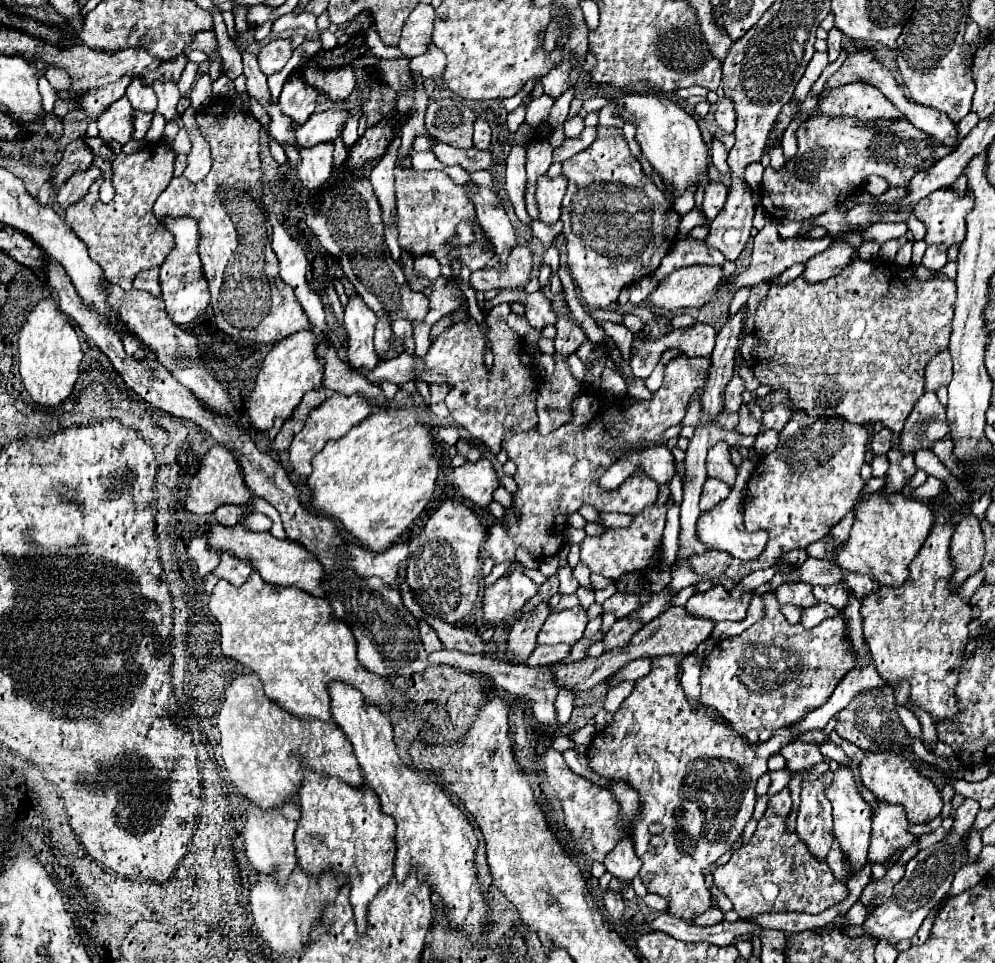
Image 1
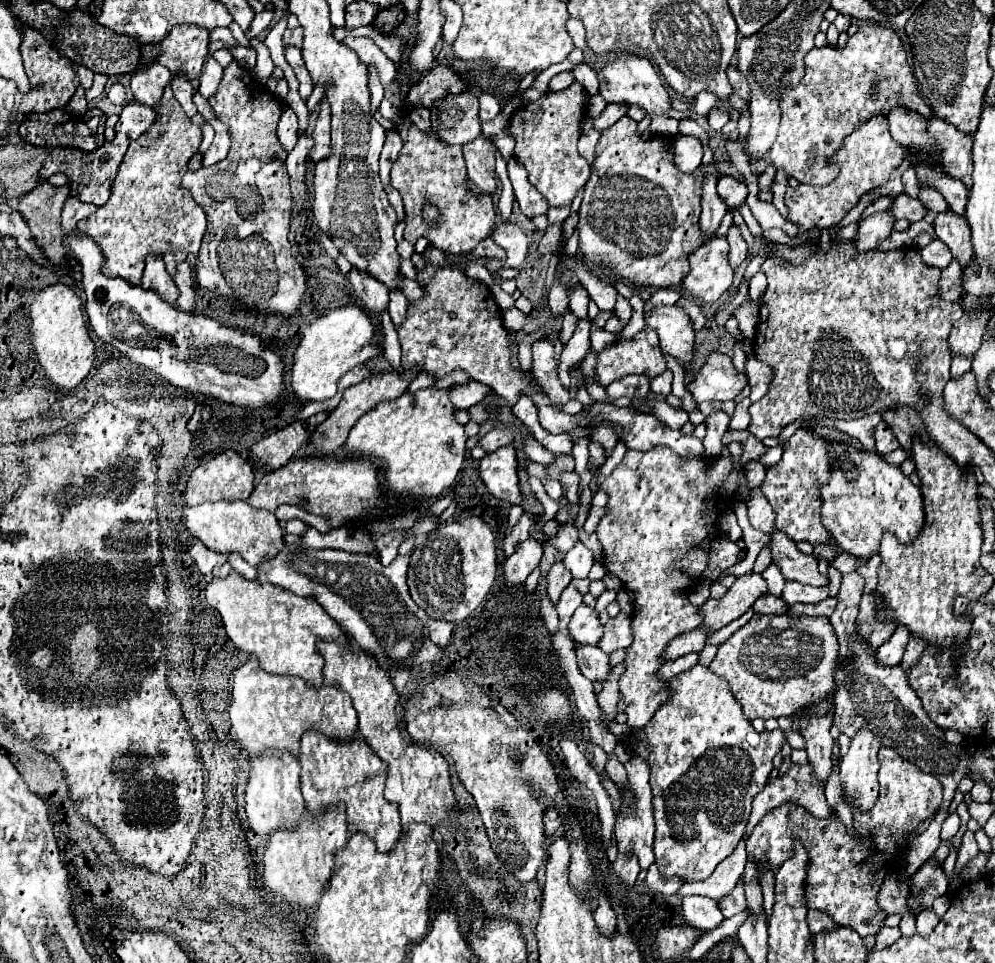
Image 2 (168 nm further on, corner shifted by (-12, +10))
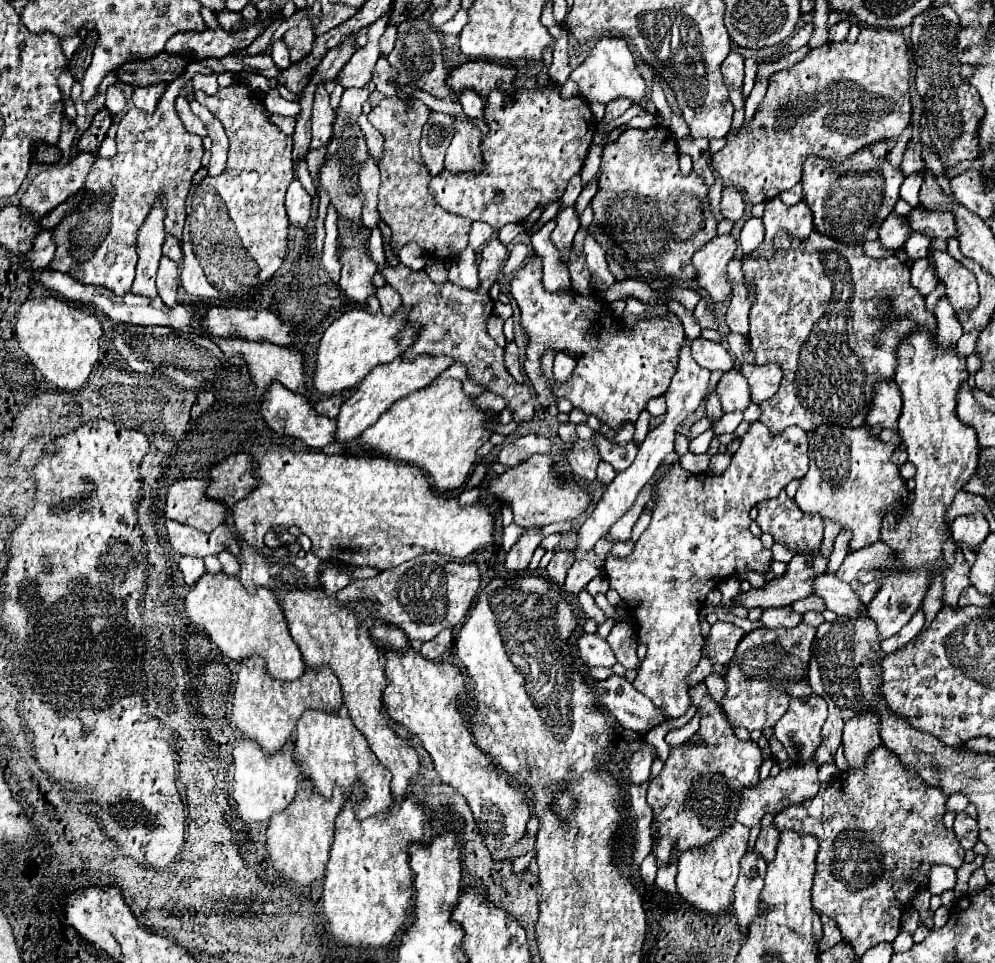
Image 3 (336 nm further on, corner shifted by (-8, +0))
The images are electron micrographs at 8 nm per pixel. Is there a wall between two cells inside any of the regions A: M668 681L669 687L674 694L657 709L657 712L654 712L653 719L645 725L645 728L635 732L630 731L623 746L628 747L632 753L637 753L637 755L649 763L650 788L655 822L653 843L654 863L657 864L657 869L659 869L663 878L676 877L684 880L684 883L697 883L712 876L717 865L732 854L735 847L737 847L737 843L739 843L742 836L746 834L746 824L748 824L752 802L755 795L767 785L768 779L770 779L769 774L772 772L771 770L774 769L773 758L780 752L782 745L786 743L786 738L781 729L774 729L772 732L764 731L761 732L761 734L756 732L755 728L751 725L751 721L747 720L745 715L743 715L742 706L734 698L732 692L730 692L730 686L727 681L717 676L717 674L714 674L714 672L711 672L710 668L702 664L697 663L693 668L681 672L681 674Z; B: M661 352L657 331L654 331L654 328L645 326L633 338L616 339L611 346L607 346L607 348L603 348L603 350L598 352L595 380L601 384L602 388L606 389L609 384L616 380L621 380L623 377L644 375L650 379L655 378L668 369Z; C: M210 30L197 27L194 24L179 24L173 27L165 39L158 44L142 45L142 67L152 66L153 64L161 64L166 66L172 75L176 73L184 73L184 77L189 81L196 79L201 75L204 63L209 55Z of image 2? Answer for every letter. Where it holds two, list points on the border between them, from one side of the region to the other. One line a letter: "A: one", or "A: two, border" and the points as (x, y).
A: one
B: one
C: one

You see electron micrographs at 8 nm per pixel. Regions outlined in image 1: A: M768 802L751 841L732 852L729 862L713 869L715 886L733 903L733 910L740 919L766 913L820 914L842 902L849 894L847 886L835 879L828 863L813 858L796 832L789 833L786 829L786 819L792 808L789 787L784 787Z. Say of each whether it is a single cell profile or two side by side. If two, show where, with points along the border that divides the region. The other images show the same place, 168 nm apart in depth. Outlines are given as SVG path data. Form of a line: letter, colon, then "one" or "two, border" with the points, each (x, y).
A: one

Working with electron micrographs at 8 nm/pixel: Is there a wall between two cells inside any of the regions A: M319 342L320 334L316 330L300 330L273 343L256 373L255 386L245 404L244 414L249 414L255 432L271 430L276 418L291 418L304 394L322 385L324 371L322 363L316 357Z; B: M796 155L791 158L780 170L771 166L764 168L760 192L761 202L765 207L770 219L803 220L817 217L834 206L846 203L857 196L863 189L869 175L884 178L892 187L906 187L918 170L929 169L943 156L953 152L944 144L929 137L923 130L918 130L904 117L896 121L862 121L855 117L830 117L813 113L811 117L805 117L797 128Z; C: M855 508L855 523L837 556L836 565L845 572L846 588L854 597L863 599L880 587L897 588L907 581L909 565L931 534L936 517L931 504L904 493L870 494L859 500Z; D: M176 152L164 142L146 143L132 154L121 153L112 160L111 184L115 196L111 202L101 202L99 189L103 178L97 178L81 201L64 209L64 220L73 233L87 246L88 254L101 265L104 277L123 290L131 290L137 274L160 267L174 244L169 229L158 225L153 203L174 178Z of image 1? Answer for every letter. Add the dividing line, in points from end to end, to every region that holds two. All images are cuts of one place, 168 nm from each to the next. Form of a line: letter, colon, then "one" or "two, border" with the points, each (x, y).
A: one
B: one
C: two, border (845, 572), (867, 574), (880, 586)
D: one

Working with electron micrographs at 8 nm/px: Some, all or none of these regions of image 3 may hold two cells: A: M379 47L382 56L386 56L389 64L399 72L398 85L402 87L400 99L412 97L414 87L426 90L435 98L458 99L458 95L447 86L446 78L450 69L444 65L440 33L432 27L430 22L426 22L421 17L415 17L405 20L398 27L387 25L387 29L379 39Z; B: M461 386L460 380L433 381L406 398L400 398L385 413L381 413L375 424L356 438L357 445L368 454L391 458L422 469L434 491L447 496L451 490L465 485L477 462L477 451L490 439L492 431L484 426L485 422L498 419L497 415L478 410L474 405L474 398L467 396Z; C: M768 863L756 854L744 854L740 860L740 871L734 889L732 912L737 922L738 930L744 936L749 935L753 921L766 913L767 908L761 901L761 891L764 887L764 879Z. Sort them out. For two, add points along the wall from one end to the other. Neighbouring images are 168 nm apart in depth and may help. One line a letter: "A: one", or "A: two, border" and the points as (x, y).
A: two, border (398, 27), (394, 45), (387, 56)
B: one
C: one

